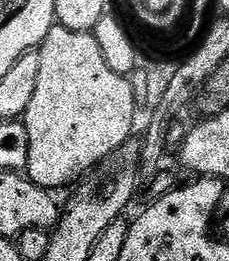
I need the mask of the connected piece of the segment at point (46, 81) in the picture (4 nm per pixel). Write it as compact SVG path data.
M54 25L46 40L38 48L42 68L38 71L38 88L30 99L30 108L23 116L28 137L28 181L38 184L44 190L59 191L59 186L72 182L83 170L99 164L103 158L111 156L128 142L132 129L136 126L136 106L134 88L125 75L114 72L98 48L95 33L87 30L71 30L62 25Z

